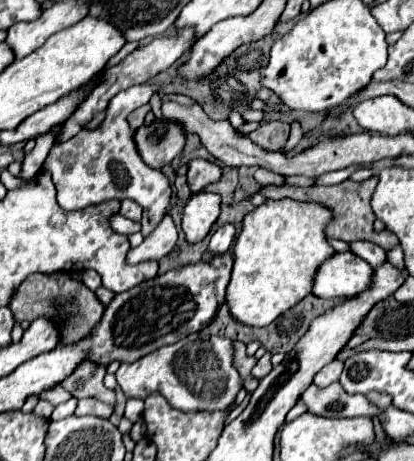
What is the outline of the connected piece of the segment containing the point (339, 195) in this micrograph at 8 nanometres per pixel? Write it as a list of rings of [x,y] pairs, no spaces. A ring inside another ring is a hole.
[[[377,176],[365,182],[353,182],[353,180],[345,180],[337,186],[311,186],[311,188],[297,188],[297,186],[265,186],[261,190],[263,196],[271,198],[271,200],[281,200],[281,198],[291,198],[291,200],[299,200],[299,202],[317,202],[325,208],[329,208],[333,212],[333,218],[327,226],[327,236],[329,238],[339,238],[345,242],[353,242],[353,240],[369,240],[369,242],[377,242],[377,244],[385,244],[385,238],[379,238],[379,234],[375,234],[373,230],[373,220],[363,220],[363,212],[373,212],[371,210],[371,194],[377,186]]]

